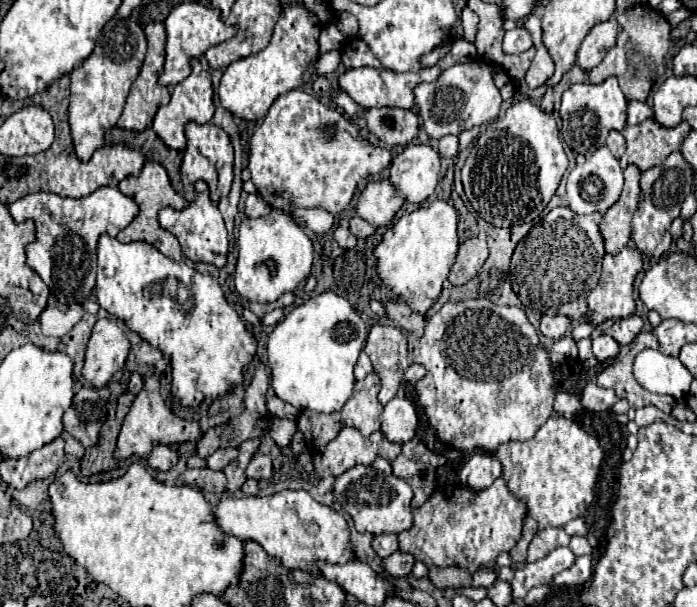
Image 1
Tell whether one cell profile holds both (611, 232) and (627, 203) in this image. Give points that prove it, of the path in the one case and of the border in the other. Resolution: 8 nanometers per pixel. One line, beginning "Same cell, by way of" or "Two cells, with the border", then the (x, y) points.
Same cell, by way of (621, 218)

